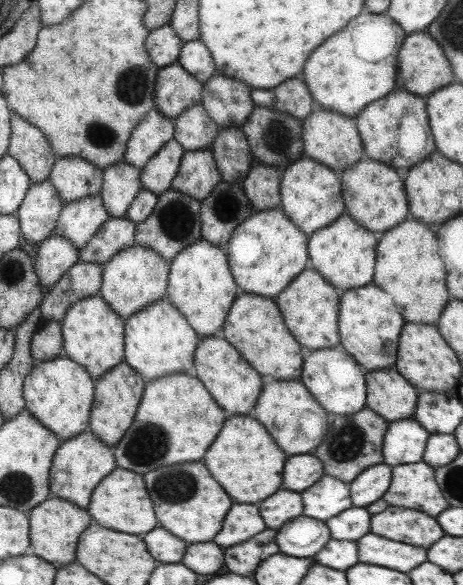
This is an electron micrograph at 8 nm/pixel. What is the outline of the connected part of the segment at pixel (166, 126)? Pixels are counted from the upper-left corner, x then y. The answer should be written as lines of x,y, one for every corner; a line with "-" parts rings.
153,107
132,129
122,161
141,170
148,159
172,138
173,122

